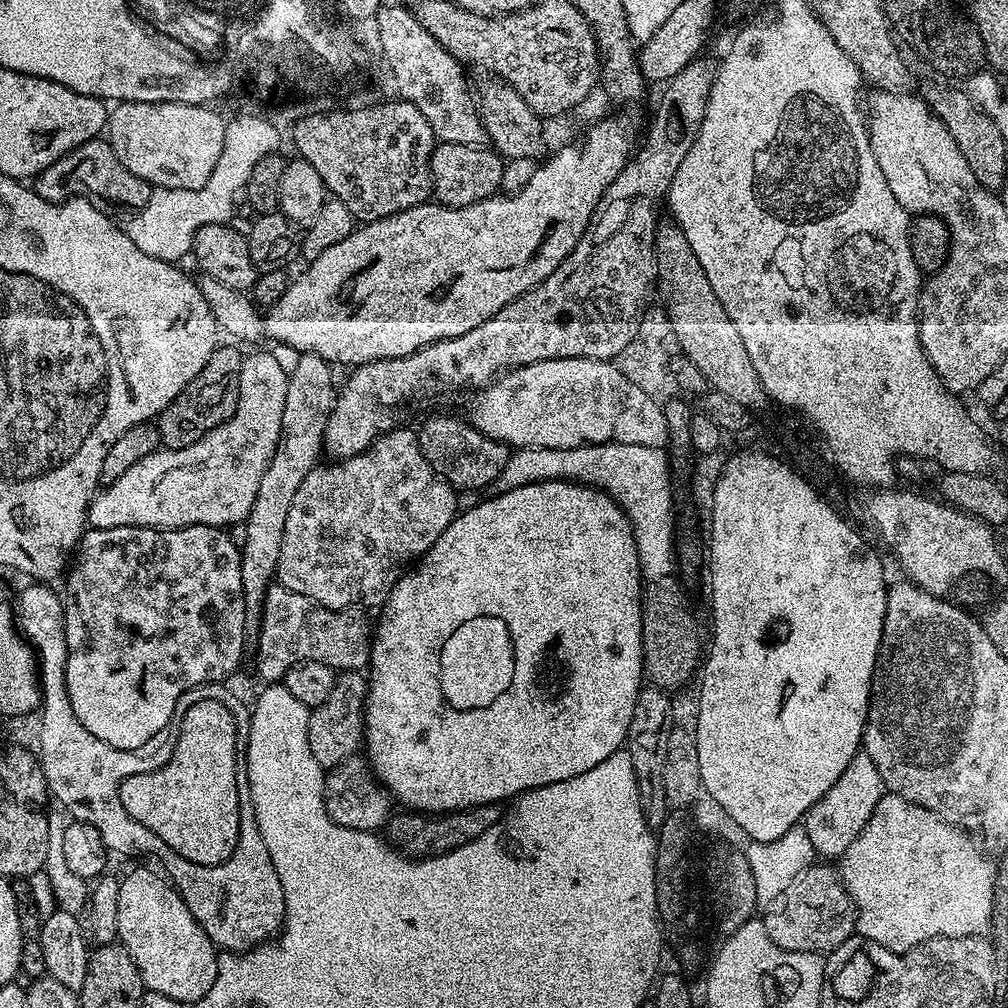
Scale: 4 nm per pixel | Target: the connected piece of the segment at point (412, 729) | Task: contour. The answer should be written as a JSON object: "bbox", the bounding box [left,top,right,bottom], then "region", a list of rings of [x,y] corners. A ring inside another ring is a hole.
{"bbox":[364,480,644,814],"region":[[[570,480],[538,482],[487,499],[469,512],[461,511],[415,567],[400,577],[379,609],[380,625],[375,625],[371,643],[368,702],[364,706],[366,759],[376,779],[404,803],[405,809],[425,814],[467,812],[483,804],[500,804],[533,788],[566,782],[566,778],[578,778],[578,774],[594,770],[598,762],[621,751],[627,741],[630,718],[642,687],[644,652],[584,652],[588,640],[592,640],[592,648],[604,644],[604,640],[596,640],[604,632],[616,636],[612,644],[642,644],[638,546],[632,537],[632,524],[620,505],[598,488]],[[556,648],[572,648],[572,652],[556,652]]]}

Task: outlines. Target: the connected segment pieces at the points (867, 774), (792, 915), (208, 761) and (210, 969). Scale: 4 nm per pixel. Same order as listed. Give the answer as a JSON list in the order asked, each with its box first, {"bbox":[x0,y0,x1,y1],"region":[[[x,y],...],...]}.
[{"bbox":[802,750,885,857],"region":[[[863,750],[856,752],[854,758],[850,758],[850,766],[842,770],[838,782],[834,782],[834,786],[830,786],[830,790],[826,790],[826,794],[822,794],[822,798],[818,798],[814,806],[810,806],[810,810],[803,818],[802,826],[806,834],[810,834],[810,843],[814,845],[817,857],[843,856],[846,846],[850,846],[850,842],[854,842],[854,838],[862,834],[862,830],[874,814],[874,806],[878,806],[878,802],[885,794],[882,774],[878,774],[874,758],[870,758],[870,754]]]},{"bbox":[763,862,856,954],"region":[[[816,862],[807,868],[763,913],[766,934],[782,950],[791,952],[818,952],[827,954],[846,942],[856,932],[856,905],[835,867],[828,862]]]},{"bbox":[120,700,240,866],"region":[[[207,700],[194,702],[182,721],[182,730],[178,734],[178,742],[171,745],[172,757],[161,763],[152,772],[134,774],[120,783],[120,801],[126,806],[126,814],[130,818],[142,822],[146,830],[154,830],[170,850],[182,854],[195,864],[214,866],[226,862],[230,854],[234,854],[234,846],[238,846],[238,830],[240,829],[240,791],[236,781],[238,749],[234,734],[234,714],[222,706],[222,702]]]},{"bbox":[116,868,220,1006],"region":[[[136,868],[128,877],[120,880],[116,935],[119,943],[130,954],[134,966],[138,966],[138,974],[147,991],[174,998],[181,1006],[194,1006],[203,998],[206,990],[214,986],[214,978],[220,965],[218,951],[212,945],[215,944],[213,937],[208,936],[206,930],[202,930],[179,892],[159,871],[156,872],[151,872],[148,868]]]}]

